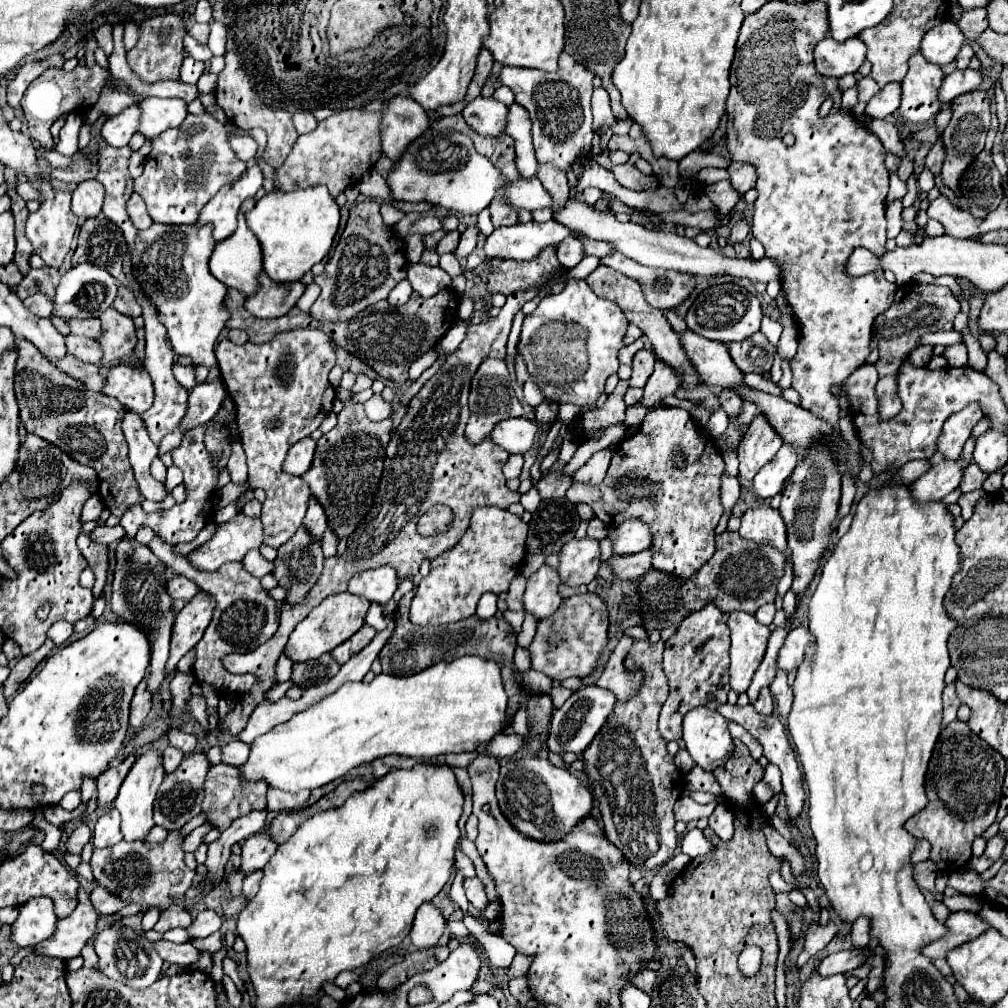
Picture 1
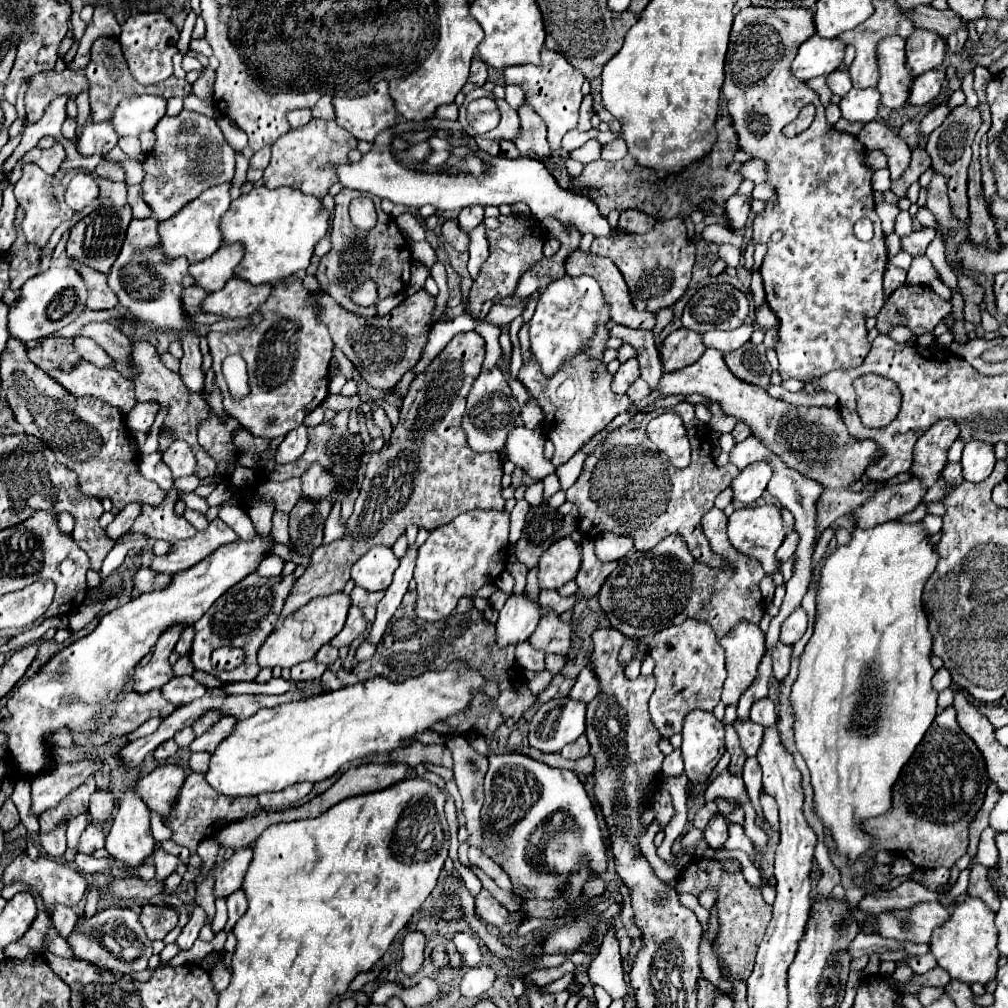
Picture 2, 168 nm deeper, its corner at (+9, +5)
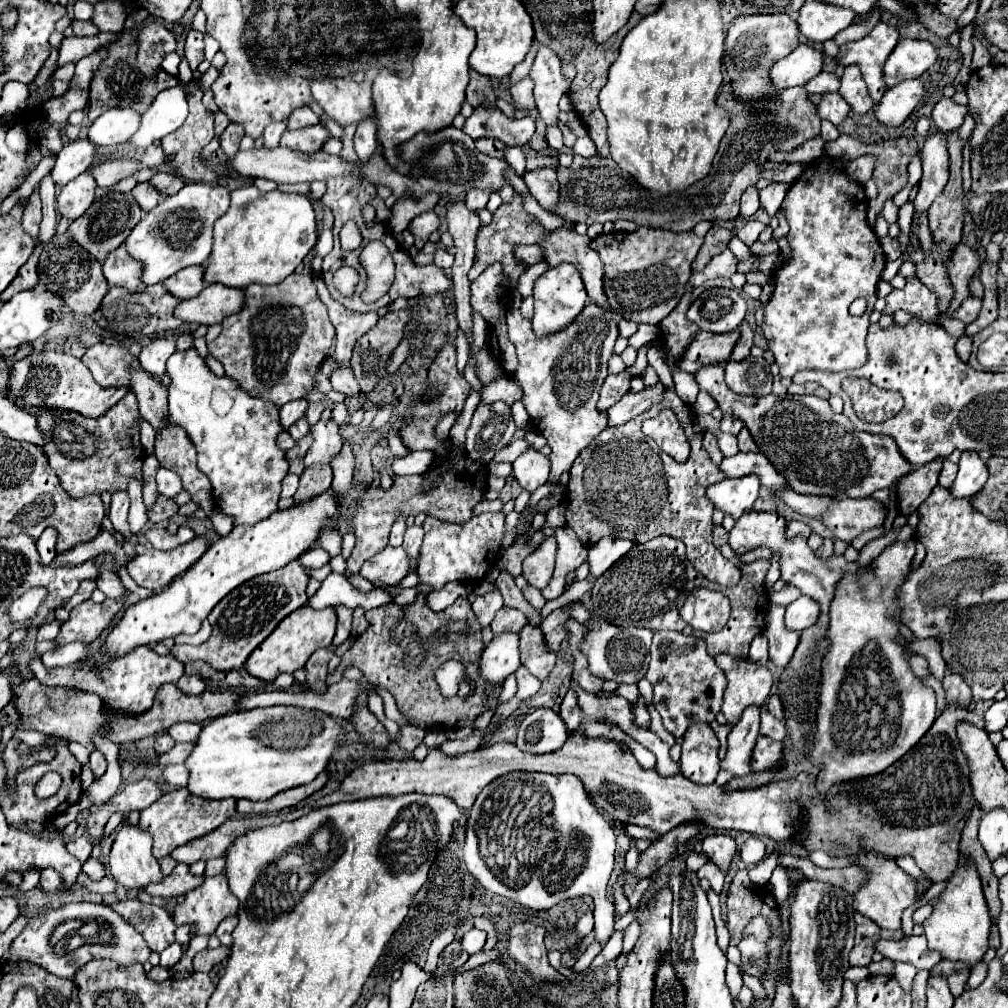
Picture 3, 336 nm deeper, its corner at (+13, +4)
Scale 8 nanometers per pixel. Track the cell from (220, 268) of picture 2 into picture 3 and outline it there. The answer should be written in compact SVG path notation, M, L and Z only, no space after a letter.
M189 266L189 268L185 268L185 270L179 270L179 274L167 278L163 284L165 284L167 290L169 290L171 294L175 294L179 300L187 300L187 298L197 296L197 294L205 288L203 272L205 272L203 266Z

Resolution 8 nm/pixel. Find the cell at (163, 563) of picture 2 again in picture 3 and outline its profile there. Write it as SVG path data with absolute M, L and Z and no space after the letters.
M195 536L193 540L167 552L149 548L145 554L135 556L127 564L127 572L139 586L149 590L161 590L175 576L183 574L189 566L193 566L207 548L209 548L207 536Z

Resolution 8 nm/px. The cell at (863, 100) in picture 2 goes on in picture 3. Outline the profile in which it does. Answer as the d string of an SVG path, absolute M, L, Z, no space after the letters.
M835 92L835 94L825 94L821 104L819 104L819 116L823 120L833 122L835 126L839 126L851 112L851 106L845 102L845 98Z

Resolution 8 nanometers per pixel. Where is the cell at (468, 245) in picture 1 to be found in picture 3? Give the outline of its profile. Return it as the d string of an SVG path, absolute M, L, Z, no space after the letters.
M471 190L471 194L465 196L465 206L471 212L479 212L479 210L483 210L487 206L487 200L489 200L489 194L487 192Z

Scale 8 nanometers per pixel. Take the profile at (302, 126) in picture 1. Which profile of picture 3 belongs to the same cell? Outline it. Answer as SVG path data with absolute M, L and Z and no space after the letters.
M301 106L301 108L295 108L289 116L289 126L291 130L295 128L305 128L305 126L311 126L311 124L319 124L319 116L309 108L309 106Z

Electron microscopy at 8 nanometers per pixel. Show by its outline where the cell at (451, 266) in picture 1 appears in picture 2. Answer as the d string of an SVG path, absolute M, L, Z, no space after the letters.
M403 213L403 215L399 215L395 221L397 221L399 229L409 235L409 239L413 239L413 241L423 241L423 239L425 239L425 229L423 229L423 225L421 225L411 213Z

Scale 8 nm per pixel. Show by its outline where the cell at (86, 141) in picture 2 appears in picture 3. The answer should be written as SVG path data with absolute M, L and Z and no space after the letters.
M77 138L63 146L63 150L57 154L57 162L51 170L51 176L55 184L65 186L69 180L85 172L95 158L99 156L99 146L95 146L89 138Z

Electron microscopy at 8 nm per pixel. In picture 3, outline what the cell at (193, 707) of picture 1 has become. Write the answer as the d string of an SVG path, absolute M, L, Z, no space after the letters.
M183 676L179 682L177 682L177 688L185 694L191 694L191 696L199 696L201 692L205 692L205 682L199 678L199 676Z

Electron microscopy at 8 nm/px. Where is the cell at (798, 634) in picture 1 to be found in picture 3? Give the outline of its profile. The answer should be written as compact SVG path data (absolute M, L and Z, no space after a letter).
M799 596L795 602L791 602L787 606L787 612L785 612L785 628L787 630L801 632L801 630L809 628L811 624L815 624L817 618L819 618L819 614L821 614L819 604L813 598Z

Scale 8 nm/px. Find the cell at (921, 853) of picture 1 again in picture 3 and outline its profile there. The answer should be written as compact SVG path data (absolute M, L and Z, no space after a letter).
M813 852L809 860L821 868L845 868L845 866L855 864L853 858L831 858L827 852Z

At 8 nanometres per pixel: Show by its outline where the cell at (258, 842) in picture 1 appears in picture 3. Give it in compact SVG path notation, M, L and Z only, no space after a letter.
M205 876L203 884L185 894L185 900L175 908L175 924L193 924L197 934L213 934L219 922L237 914L237 898L231 894L227 876Z

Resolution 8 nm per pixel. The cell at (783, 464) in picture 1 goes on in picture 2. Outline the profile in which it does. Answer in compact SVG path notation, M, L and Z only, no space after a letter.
M767 461L751 463L731 481L729 487L733 489L733 499L745 505L757 501L765 491L769 479L771 479L771 465Z

